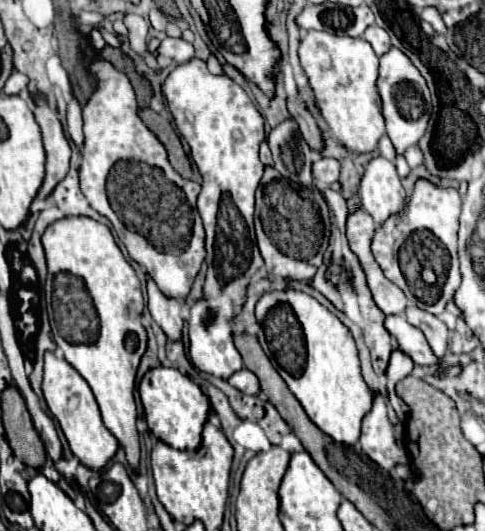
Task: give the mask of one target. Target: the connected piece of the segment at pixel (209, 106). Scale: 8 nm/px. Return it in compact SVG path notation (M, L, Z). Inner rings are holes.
M189 60L173 68L163 84L163 92L171 114L175 118L179 134L187 140L191 148L191 158L197 164L197 170L203 178L203 190L199 194L199 214L205 226L205 248L207 248L207 276L203 286L203 296L191 304L191 318L189 318L189 354L191 362L217 378L229 378L233 372L243 368L241 354L233 344L231 320L237 316L247 298L247 286L251 284L257 270L263 266L257 242L255 242L255 228L253 228L253 212L255 212L255 190L263 176L263 164L259 160L259 144L265 140L265 120L259 114L257 106L251 102L247 92L233 82L229 76L213 76L203 60Z

